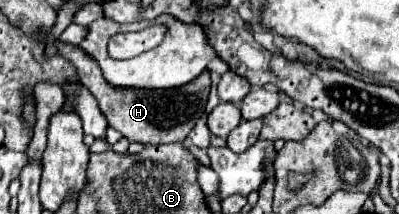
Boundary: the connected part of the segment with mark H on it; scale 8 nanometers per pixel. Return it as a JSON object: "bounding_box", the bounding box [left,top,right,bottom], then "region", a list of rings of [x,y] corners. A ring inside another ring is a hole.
{"bounding_box":[55,38,211,144],"region":[[[55,38],[55,48],[57,48],[59,56],[63,56],[67,62],[71,62],[75,66],[81,84],[97,98],[99,110],[107,118],[109,126],[119,130],[131,142],[141,142],[141,144],[181,142],[193,130],[195,122],[203,114],[203,106],[207,104],[209,90],[211,90],[209,70],[205,70],[193,82],[189,82],[185,86],[179,86],[179,88],[173,88],[173,90],[171,88],[169,90],[117,88],[103,78],[103,72],[101,72],[99,64],[85,50],[81,50],[77,44],[67,44],[67,42],[61,42],[59,38]],[[163,98],[165,98],[165,108],[163,108]]]}

